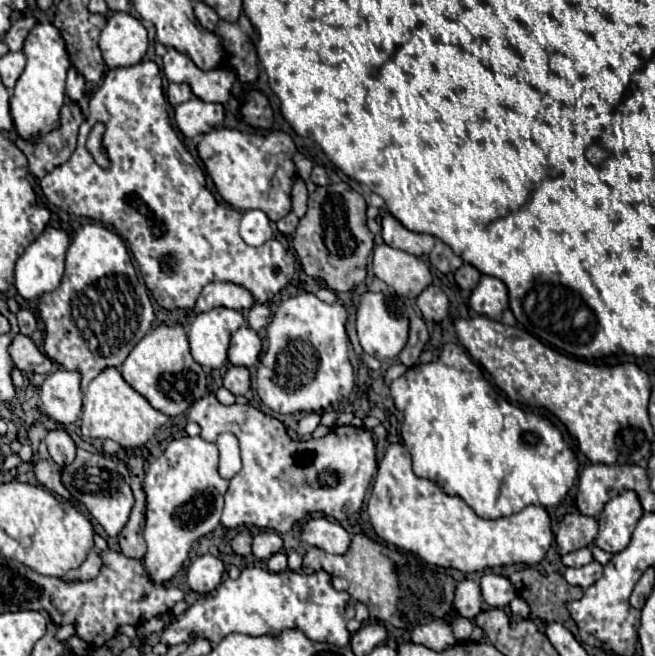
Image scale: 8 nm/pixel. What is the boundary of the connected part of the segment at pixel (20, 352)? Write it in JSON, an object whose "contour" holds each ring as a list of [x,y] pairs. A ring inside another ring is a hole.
{"contour":[[[26,335],[14,337],[14,341],[10,345],[10,355],[14,359],[14,365],[20,371],[32,371],[32,373],[48,375],[54,369],[54,363],[44,353],[40,353],[38,347],[34,345],[34,341]]]}

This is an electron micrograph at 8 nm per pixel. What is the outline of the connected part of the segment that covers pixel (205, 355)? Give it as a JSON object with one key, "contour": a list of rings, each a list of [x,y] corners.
{"contour":[[[216,307],[208,313],[196,315],[196,319],[188,325],[188,341],[192,357],[210,369],[218,369],[226,363],[228,343],[232,331],[236,331],[244,323],[240,311]]]}

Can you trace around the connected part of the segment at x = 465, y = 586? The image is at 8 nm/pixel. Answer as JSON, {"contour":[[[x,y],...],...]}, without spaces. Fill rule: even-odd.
{"contour":[[[472,579],[458,581],[456,591],[454,591],[454,607],[462,617],[474,619],[482,611],[480,585],[476,581],[472,581]]]}

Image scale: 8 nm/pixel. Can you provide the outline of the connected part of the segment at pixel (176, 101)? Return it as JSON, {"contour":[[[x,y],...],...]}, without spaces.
{"contour":[[[170,83],[168,85],[168,91],[166,91],[166,97],[168,97],[168,101],[170,101],[170,105],[180,105],[182,101],[188,101],[190,97],[194,97],[194,93],[192,93],[192,89],[190,89],[190,85],[188,83]]]}

